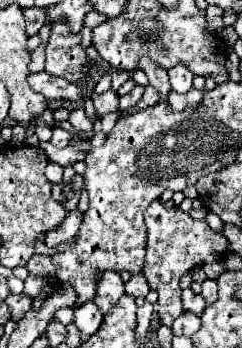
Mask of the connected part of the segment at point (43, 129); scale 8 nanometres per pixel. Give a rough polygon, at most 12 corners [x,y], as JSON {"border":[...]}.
{"border":[[37,117],[34,134],[40,142],[48,142],[52,130],[43,117]]}

